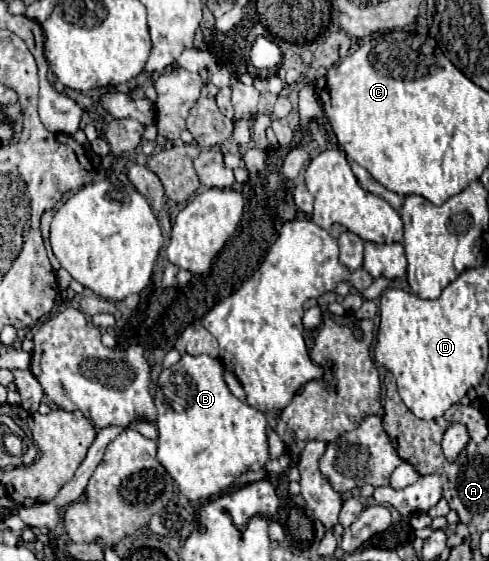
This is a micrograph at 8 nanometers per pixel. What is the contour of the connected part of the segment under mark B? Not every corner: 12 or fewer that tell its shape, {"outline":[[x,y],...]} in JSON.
{"outline":[[224,366],[160,374],[156,460],[208,500],[269,460],[266,416]]}

